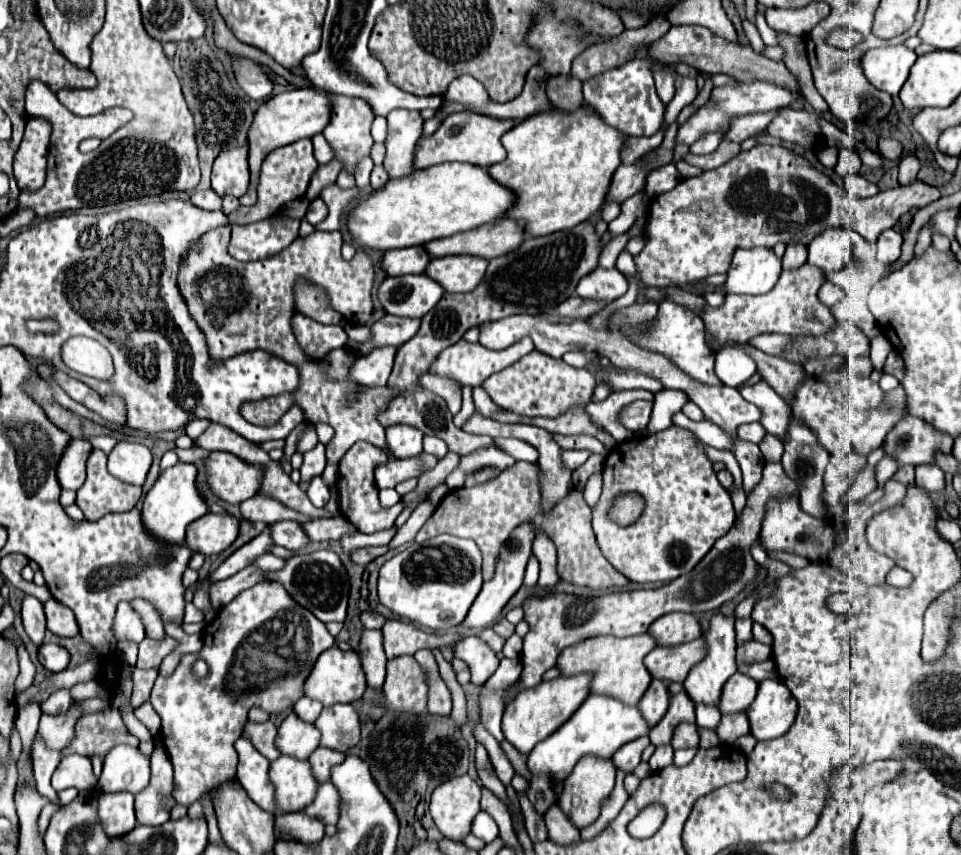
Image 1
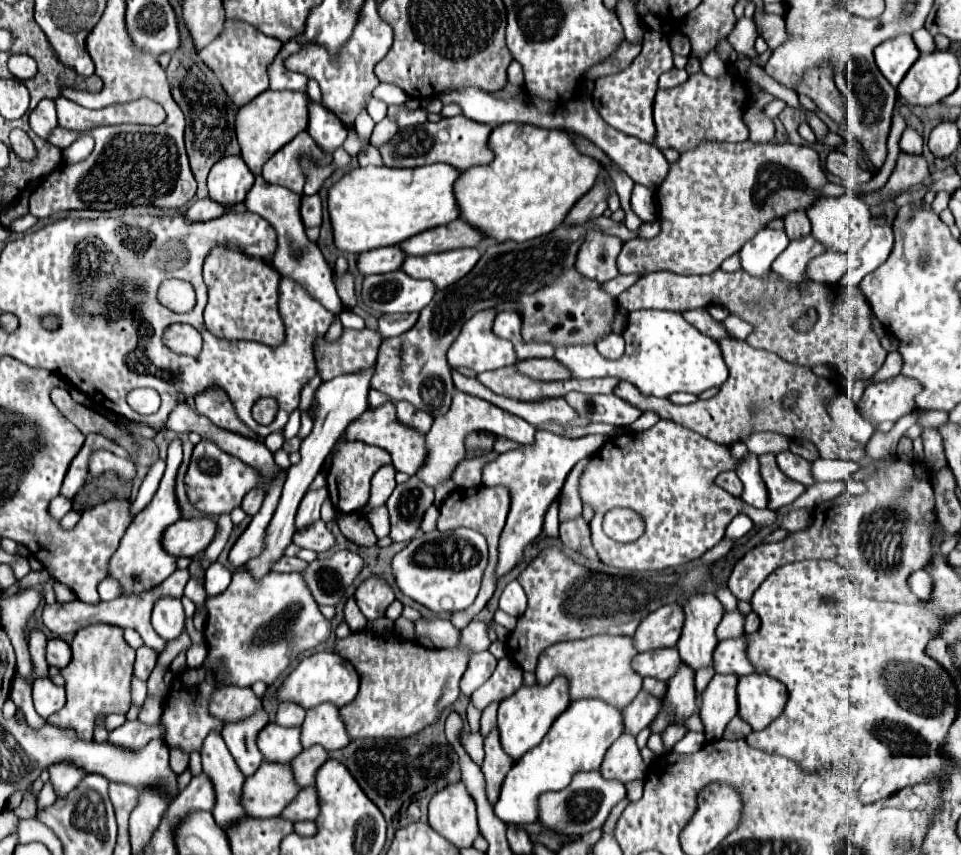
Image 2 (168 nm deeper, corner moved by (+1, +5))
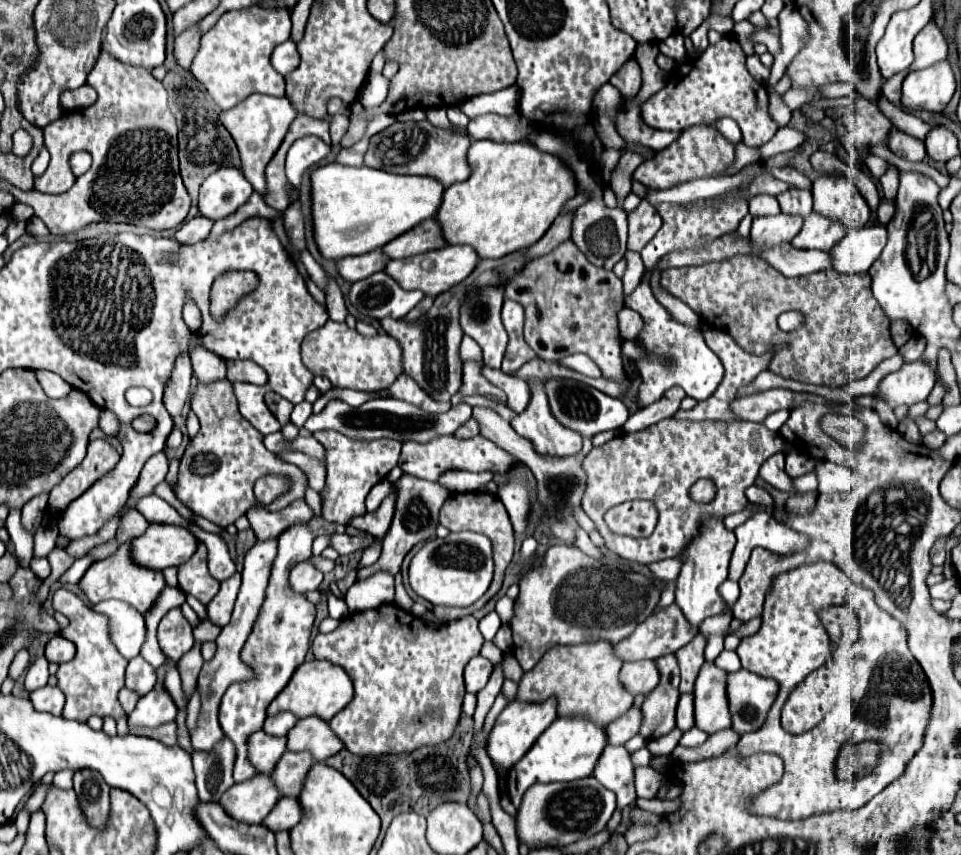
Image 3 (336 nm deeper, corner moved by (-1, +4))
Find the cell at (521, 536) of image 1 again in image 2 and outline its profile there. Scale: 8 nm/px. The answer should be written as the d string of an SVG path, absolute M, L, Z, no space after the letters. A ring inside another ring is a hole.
M537 431L533 445L523 445L517 451L507 451L483 467L483 483L487 487L505 485L511 491L511 511L499 541L499 561L495 569L495 579L501 579L523 561L523 553L527 545L531 545L535 537L539 537L543 527L543 515L551 505L551 501L559 497L565 477L569 475L573 465L581 459L593 457L603 447L605 441L607 437L603 435L567 439L551 431Z

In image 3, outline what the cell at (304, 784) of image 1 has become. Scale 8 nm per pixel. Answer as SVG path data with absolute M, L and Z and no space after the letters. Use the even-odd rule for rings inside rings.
M257 774L255 778L229 788L219 804L231 818L237 818L237 822L261 824L279 798L281 794L273 780L265 774Z

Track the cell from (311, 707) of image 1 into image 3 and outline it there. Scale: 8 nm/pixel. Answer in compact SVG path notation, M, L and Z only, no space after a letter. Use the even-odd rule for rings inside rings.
M279 712L279 714L269 716L269 718L265 720L263 730L265 730L269 736L287 736L287 732L295 726L295 722L297 722L295 714L291 714L291 712Z

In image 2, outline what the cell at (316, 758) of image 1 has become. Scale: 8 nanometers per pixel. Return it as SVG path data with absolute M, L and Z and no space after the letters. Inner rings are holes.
M319 745L309 747L305 751L301 751L293 761L293 773L295 773L295 781L303 787L303 785L315 785L315 773L319 771L319 767L329 759L329 753L325 749L319 749Z

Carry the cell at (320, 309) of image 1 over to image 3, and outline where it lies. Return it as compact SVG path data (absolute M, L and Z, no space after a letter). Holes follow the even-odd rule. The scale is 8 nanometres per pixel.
M251 94L231 110L225 110L219 114L219 122L229 130L229 134L233 136L239 148L241 162L243 162L241 170L245 178L253 184L253 190L257 190L261 196L265 194L265 164L273 158L277 148L281 146L287 134L287 128L295 120L295 116L297 112L285 96L277 98L277 96L265 96L265 94Z

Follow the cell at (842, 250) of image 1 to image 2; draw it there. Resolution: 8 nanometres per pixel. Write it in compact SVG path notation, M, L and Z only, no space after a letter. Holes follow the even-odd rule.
M841 195L841 197L825 197L821 199L817 205L813 205L809 211L807 211L807 217L813 225L813 237L829 251L839 251L839 253L847 253L849 249L849 237L851 237L851 225L849 221L853 221L855 217L859 217L859 221L863 217L869 219L869 211L865 207L865 203L857 197L857 195Z

